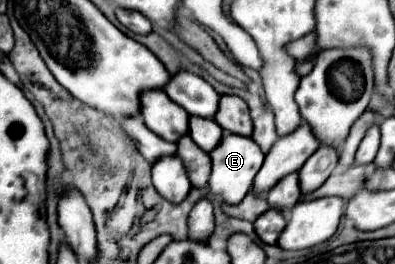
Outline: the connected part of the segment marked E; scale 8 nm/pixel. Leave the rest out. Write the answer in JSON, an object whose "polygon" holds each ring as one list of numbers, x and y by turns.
{"polygon":[[225,133,219,147,215,151,211,151,209,155,213,159,213,173,209,177,209,193,219,195,223,199,223,203,227,203,227,205,241,203,241,199,249,193,257,171,263,165,263,157,265,157,263,151,259,149,259,145,253,143,251,137]]}

